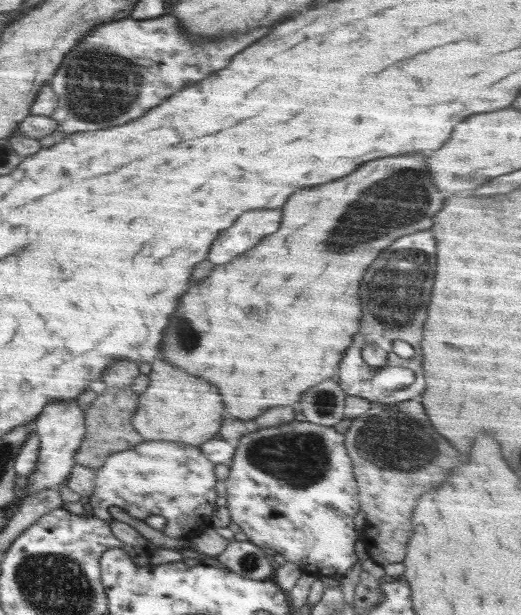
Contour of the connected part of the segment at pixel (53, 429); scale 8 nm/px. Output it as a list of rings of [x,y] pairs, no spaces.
[[[57,400],[46,405],[41,414],[32,424],[34,431],[39,435],[40,450],[37,467],[27,477],[27,492],[25,497],[41,490],[57,487],[70,475],[75,465],[75,452],[85,437],[84,411],[79,408],[76,400]]]

